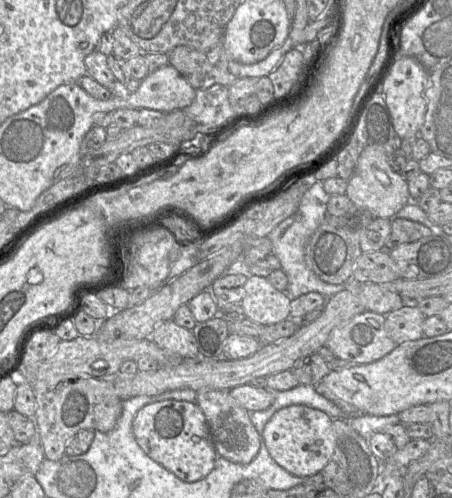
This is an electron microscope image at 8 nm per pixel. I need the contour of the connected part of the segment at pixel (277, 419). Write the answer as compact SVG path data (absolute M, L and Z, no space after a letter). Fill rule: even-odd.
M290 405L276 411L265 425L263 439L270 456L290 474L309 478L320 473L333 456L333 419L325 412L306 405Z

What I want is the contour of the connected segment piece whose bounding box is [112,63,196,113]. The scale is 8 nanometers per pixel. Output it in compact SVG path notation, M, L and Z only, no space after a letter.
M168 63L148 73L148 75L140 81L138 89L130 93L127 98L113 97L112 100L125 101L125 104L121 104L121 108L148 108L168 113L189 106L193 102L195 95L196 90L175 67Z

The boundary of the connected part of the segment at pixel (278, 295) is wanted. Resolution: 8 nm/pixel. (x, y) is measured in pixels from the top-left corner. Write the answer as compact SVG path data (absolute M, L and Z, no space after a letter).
M250 275L244 284L245 294L241 301L246 318L262 325L270 325L290 318L292 299L283 291L276 289L266 277Z

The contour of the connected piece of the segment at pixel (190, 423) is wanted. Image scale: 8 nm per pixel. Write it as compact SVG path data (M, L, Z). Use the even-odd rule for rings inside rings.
M168 399L147 404L137 412L132 429L141 449L182 481L202 480L215 467L218 455L204 413L195 402Z

